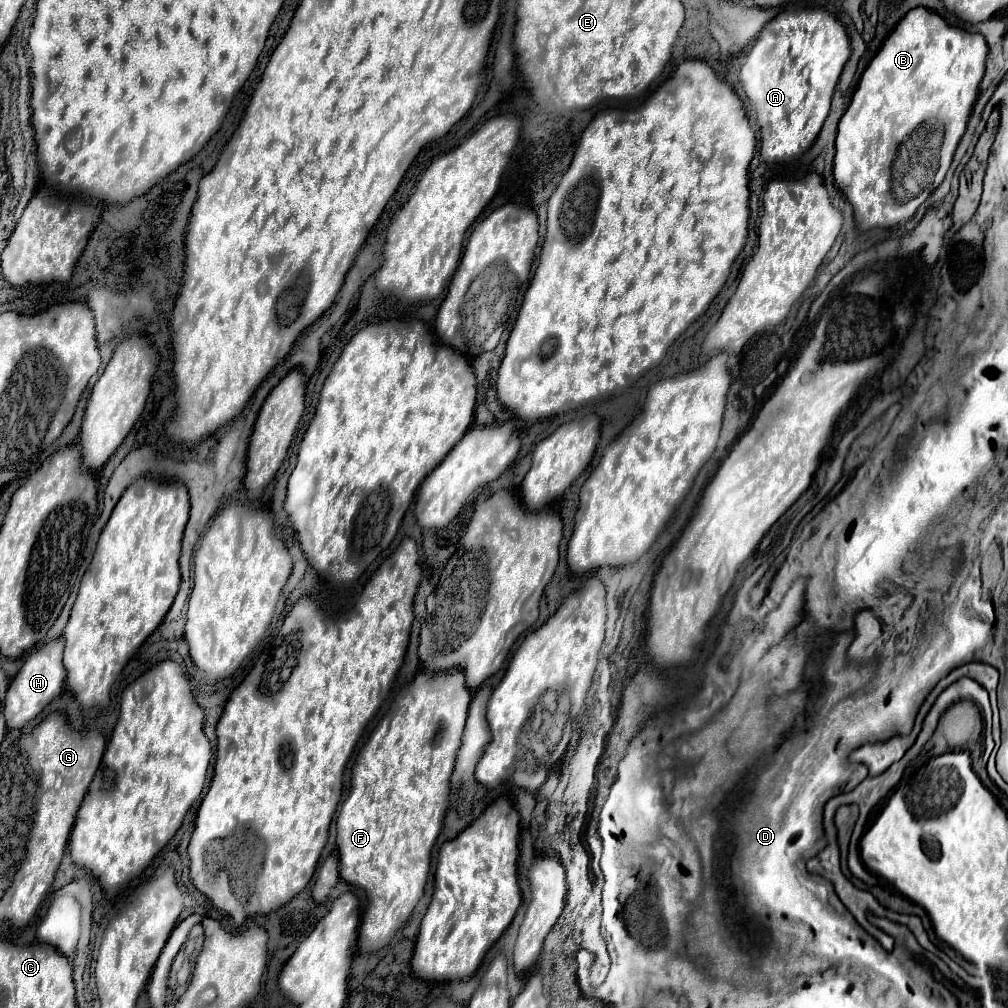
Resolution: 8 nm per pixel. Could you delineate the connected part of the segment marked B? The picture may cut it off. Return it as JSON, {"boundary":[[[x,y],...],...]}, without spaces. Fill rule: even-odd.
{"boundary":[[[925,7],[911,9],[887,37],[881,51],[865,69],[839,121],[835,143],[835,183],[853,205],[855,223],[861,231],[875,227],[889,229],[909,221],[925,203],[929,191],[941,185],[975,105],[985,73],[985,57],[987,41],[983,35],[951,27],[943,17]],[[921,119],[941,119],[941,127],[945,127],[945,139],[941,139],[941,151],[937,151],[937,175],[933,175],[929,191],[917,195],[913,203],[893,203],[893,195],[889,195],[889,163],[893,163],[897,151],[877,151],[877,147],[899,147],[901,139]]]}

